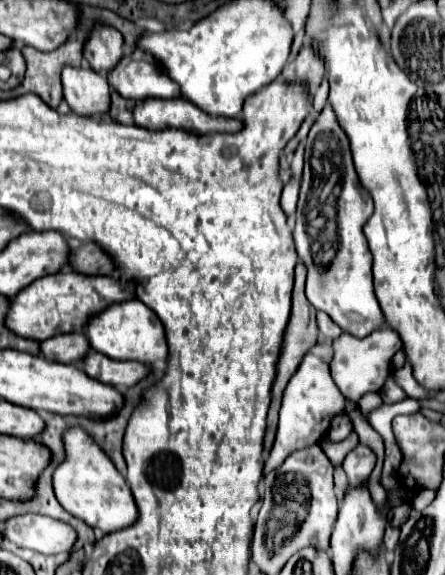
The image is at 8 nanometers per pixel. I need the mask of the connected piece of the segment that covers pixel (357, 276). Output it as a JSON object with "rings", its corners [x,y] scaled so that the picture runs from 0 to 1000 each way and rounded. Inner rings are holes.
{"rings":[[[742,183],[728,186],[728,193],[715,200],[710,214],[701,217],[688,245],[688,270],[683,270],[683,304],[674,315],[674,350],[670,350],[670,367],[665,367],[665,398],[661,398],[661,423],[674,454],[692,468],[692,485],[688,485],[688,517],[692,523],[715,537],[742,548],[742,555],[778,579],[796,586],[827,586],[836,576],[858,572],[863,544],[840,517],[836,503],[836,443],[822,423],[822,412],[813,405],[818,388],[836,374],[836,343],[827,332],[809,322],[804,304],[791,287],[791,270],[787,270],[787,252],[755,214],[751,193]],[[751,440],[751,447],[728,457],[728,443]]]}

